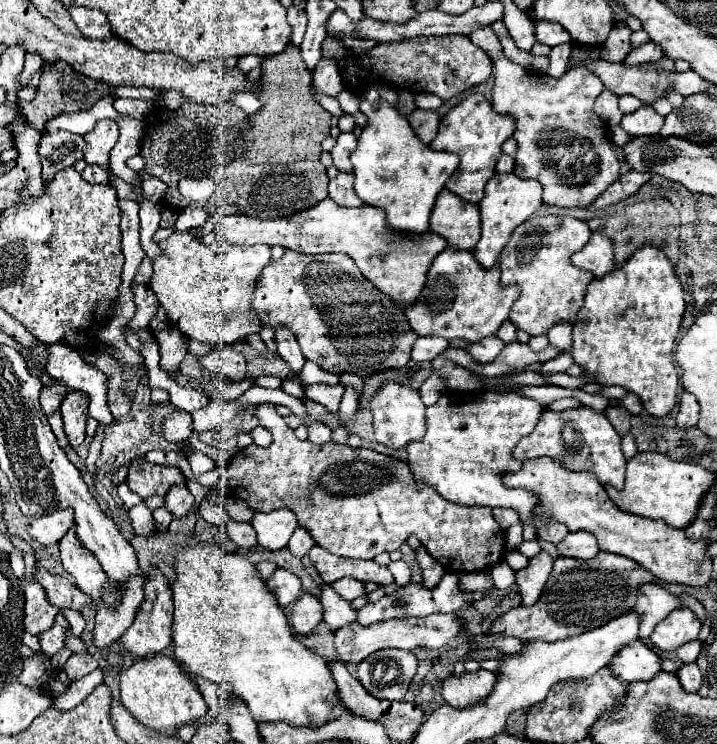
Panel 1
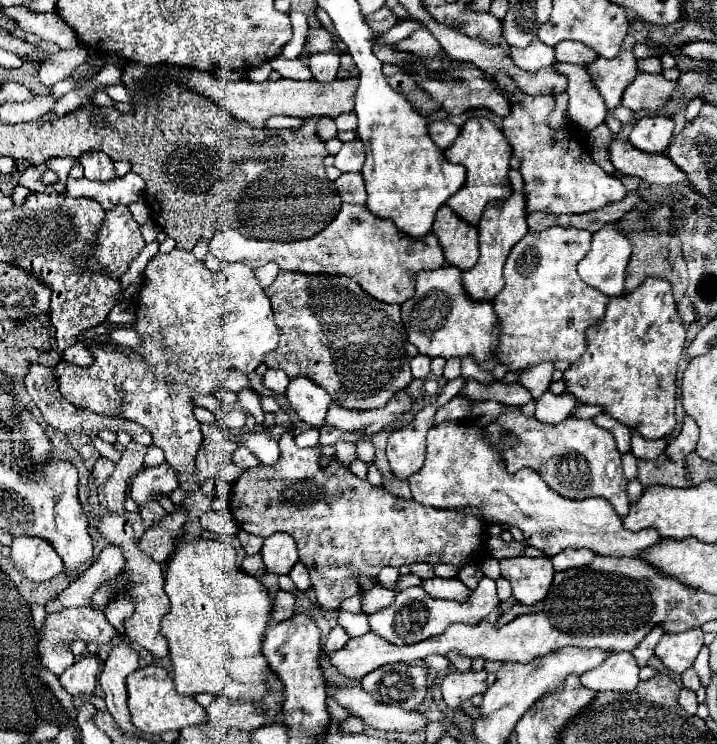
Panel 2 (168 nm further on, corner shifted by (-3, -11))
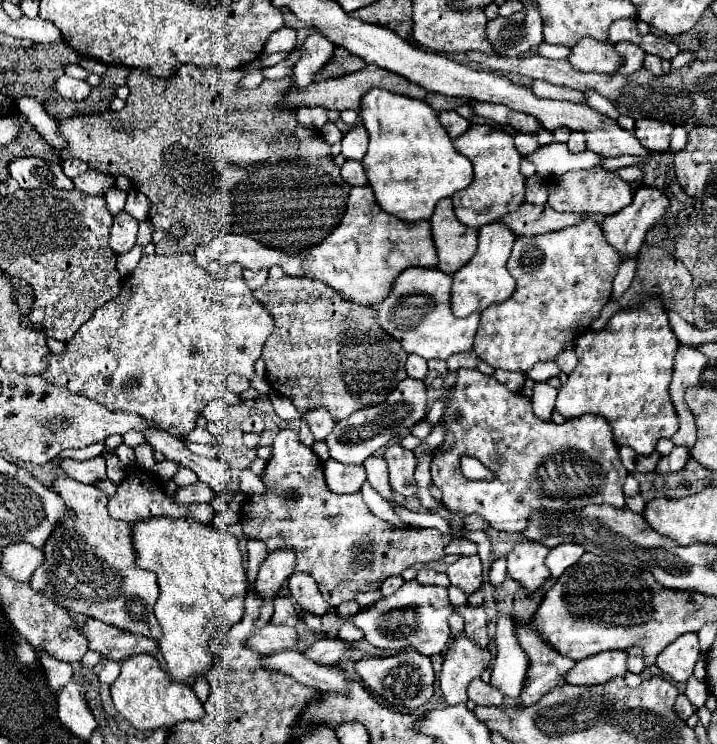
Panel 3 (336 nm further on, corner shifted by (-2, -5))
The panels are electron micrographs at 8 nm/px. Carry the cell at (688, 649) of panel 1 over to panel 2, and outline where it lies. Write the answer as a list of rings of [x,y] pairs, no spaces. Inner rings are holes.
[[[688,668],[688,670],[682,674],[682,684],[684,684],[686,688],[692,688],[692,690],[698,690],[698,688],[700,688],[700,678],[698,678],[698,674],[696,674],[694,668]]]

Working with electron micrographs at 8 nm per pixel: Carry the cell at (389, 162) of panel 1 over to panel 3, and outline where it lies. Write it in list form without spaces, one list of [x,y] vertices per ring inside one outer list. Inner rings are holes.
[[[369,90],[361,102],[361,118],[369,132],[369,150],[363,158],[363,166],[369,178],[369,186],[375,192],[379,206],[401,220],[415,222],[415,220],[429,220],[435,204],[441,198],[451,198],[455,192],[467,188],[473,180],[473,164],[469,158],[459,154],[453,148],[453,142],[439,122],[439,114],[427,104],[415,98],[403,98],[399,94],[383,92],[383,90]]]

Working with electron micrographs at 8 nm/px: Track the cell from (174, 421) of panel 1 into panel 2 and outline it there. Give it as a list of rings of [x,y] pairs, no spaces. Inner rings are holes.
[[[174,248],[168,254],[156,254],[146,270],[144,270],[144,290],[136,298],[136,322],[126,324],[132,326],[142,338],[142,348],[136,352],[142,358],[130,360],[124,354],[110,352],[106,348],[96,348],[92,342],[108,342],[108,326],[100,324],[84,332],[88,350],[94,354],[94,364],[90,368],[80,368],[76,364],[58,362],[54,372],[60,382],[60,394],[76,404],[80,410],[88,410],[98,416],[122,416],[142,424],[150,436],[152,444],[162,448],[166,454],[166,462],[176,470],[180,488],[188,494],[200,490],[198,480],[198,452],[202,448],[202,432],[200,422],[192,414],[192,398],[198,394],[210,394],[224,388],[224,378],[228,368],[236,368],[244,374],[254,372],[268,352],[278,346],[278,328],[272,320],[270,300],[260,286],[256,274],[246,264],[224,264],[220,270],[208,270],[204,262],[196,260],[192,252]]]

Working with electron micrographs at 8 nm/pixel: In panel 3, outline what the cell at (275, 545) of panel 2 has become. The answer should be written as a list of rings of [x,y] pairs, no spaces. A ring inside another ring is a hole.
[[[277,550],[275,554],[267,554],[257,580],[255,580],[255,594],[263,600],[273,600],[285,580],[293,574],[295,554],[291,550]]]

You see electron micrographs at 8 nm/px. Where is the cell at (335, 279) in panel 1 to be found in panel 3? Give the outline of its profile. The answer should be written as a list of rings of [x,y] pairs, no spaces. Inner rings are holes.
[[[279,266],[269,270],[267,282],[253,292],[259,304],[267,308],[271,318],[275,320],[275,328],[265,340],[263,360],[267,364],[267,380],[271,388],[289,398],[295,408],[305,414],[313,408],[325,408],[331,412],[333,420],[345,420],[353,412],[377,406],[387,400],[387,396],[397,388],[397,384],[407,378],[405,360],[407,354],[393,338],[387,338],[379,326],[375,326],[375,310],[371,306],[359,306],[353,302],[343,302],[339,294],[327,290],[321,282],[309,278],[287,278]]]

